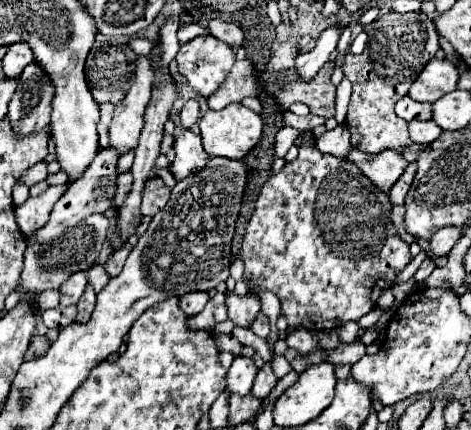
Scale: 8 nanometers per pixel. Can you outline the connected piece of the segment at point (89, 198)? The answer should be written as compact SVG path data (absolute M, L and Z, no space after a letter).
M102 149L94 161L88 165L88 169L82 173L82 177L78 181L74 181L74 185L68 185L68 191L62 195L62 199L56 203L48 225L44 225L42 229L36 231L36 235L28 237L28 241L38 241L38 243L48 243L54 237L62 235L68 227L76 225L78 221L82 221L84 217L92 215L92 213L106 213L112 205L114 199L114 191L116 191L116 161L118 155L114 153L114 149Z

